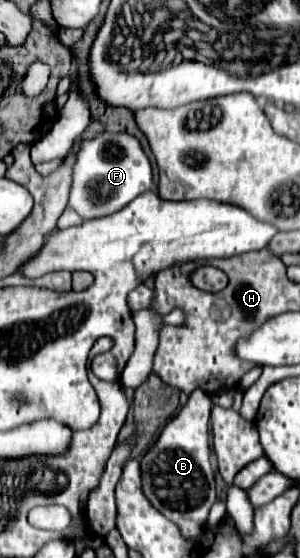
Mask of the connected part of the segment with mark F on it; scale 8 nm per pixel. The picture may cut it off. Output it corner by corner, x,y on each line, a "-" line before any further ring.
126,131
102,133
98,135
98,139
86,141
80,147
74,165
74,179
68,205
82,219
106,217
126,207
138,195
146,193
150,185
152,185
152,165
146,153
142,151
140,141

